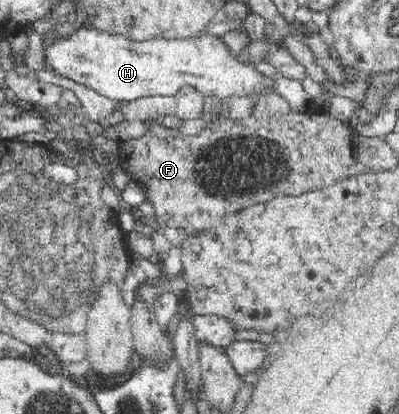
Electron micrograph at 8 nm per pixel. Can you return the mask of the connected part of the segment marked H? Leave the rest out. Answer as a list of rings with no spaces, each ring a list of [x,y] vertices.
[[[84,27],[67,39],[47,46],[45,53],[50,67],[109,99],[133,101],[149,95],[168,97],[174,96],[181,87],[193,87],[215,103],[242,95],[251,101],[259,101],[261,95],[277,94],[277,77],[264,75],[245,65],[239,54],[233,53],[219,35],[206,31],[195,39],[149,38],[135,41]]]

